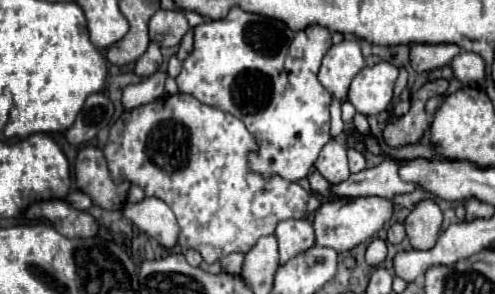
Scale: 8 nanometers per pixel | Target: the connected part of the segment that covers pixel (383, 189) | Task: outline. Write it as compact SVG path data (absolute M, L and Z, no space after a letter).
M386 158L382 164L350 174L350 178L336 186L336 194L356 198L356 196L382 196L392 198L396 194L408 194L418 188L416 182L404 182L398 176L400 162Z

